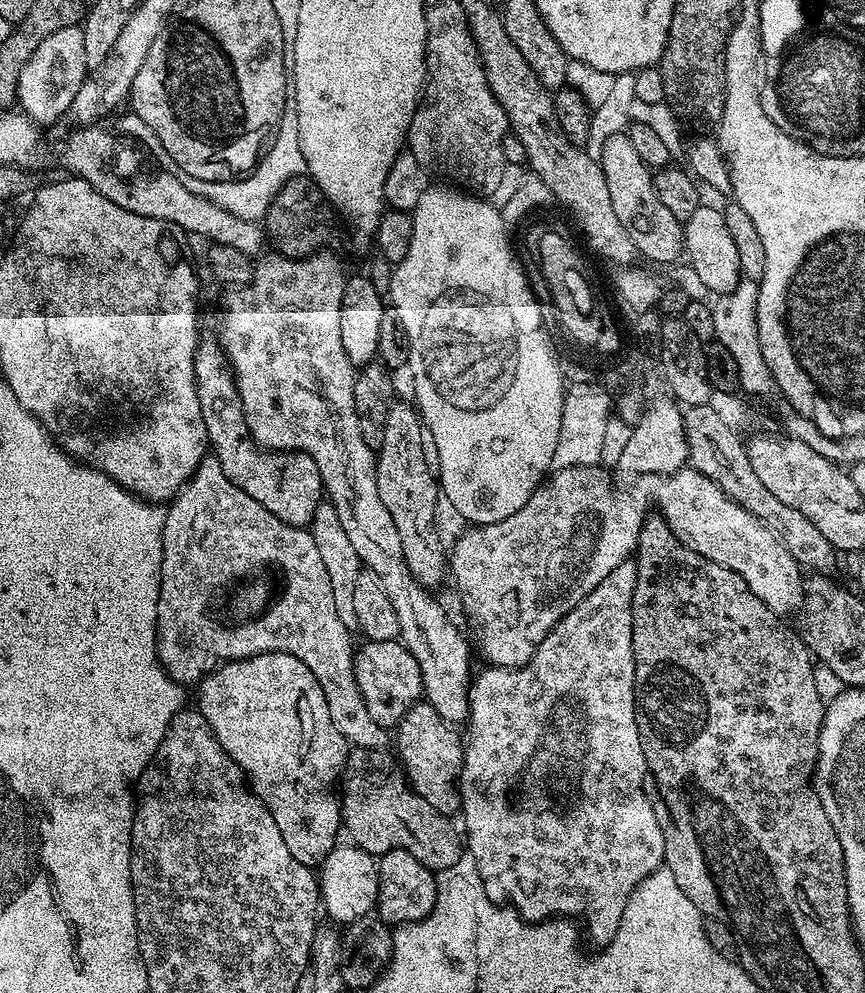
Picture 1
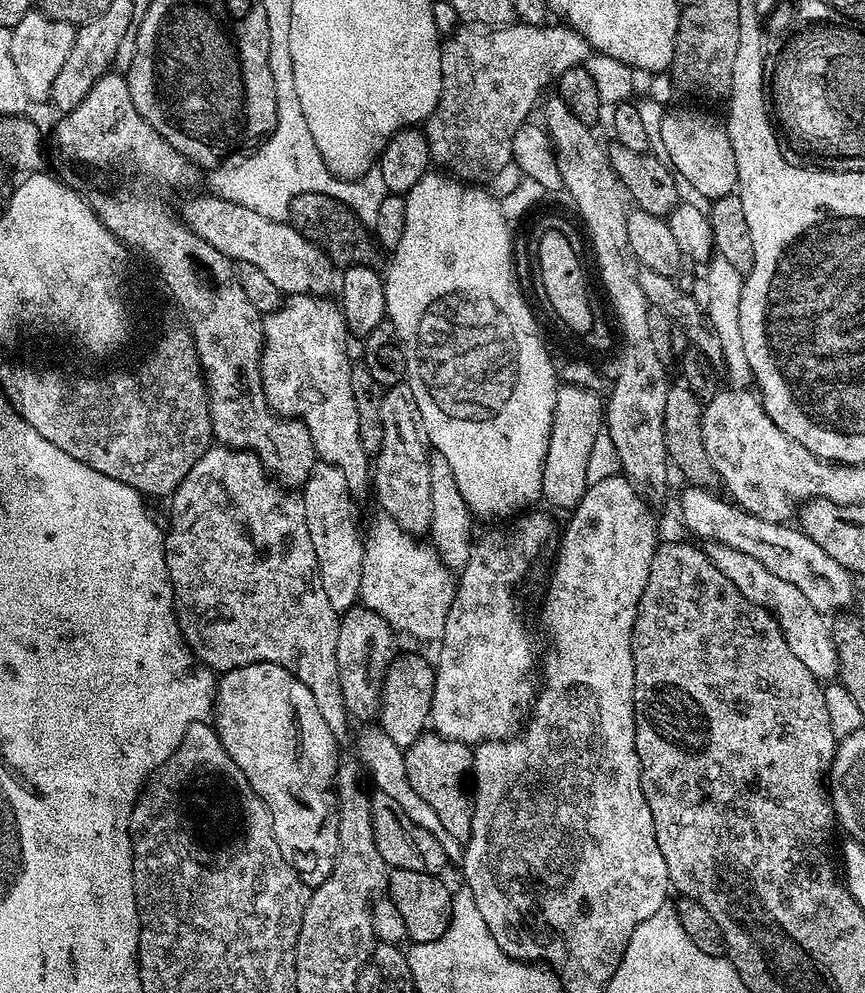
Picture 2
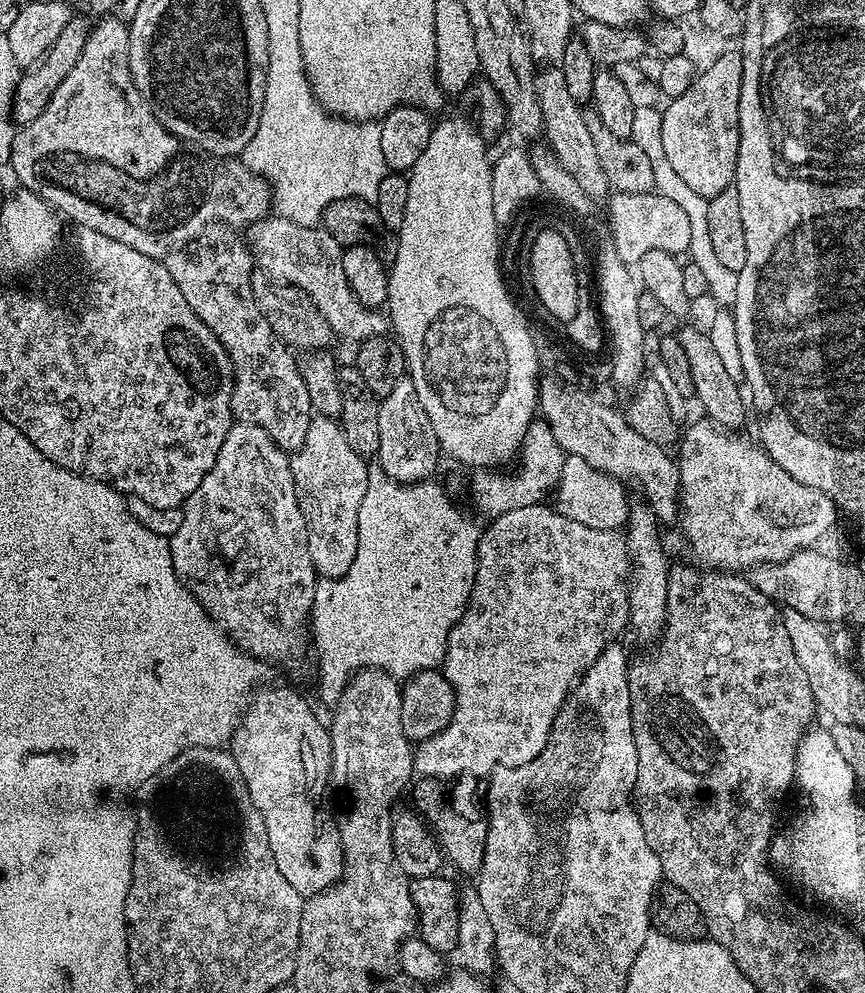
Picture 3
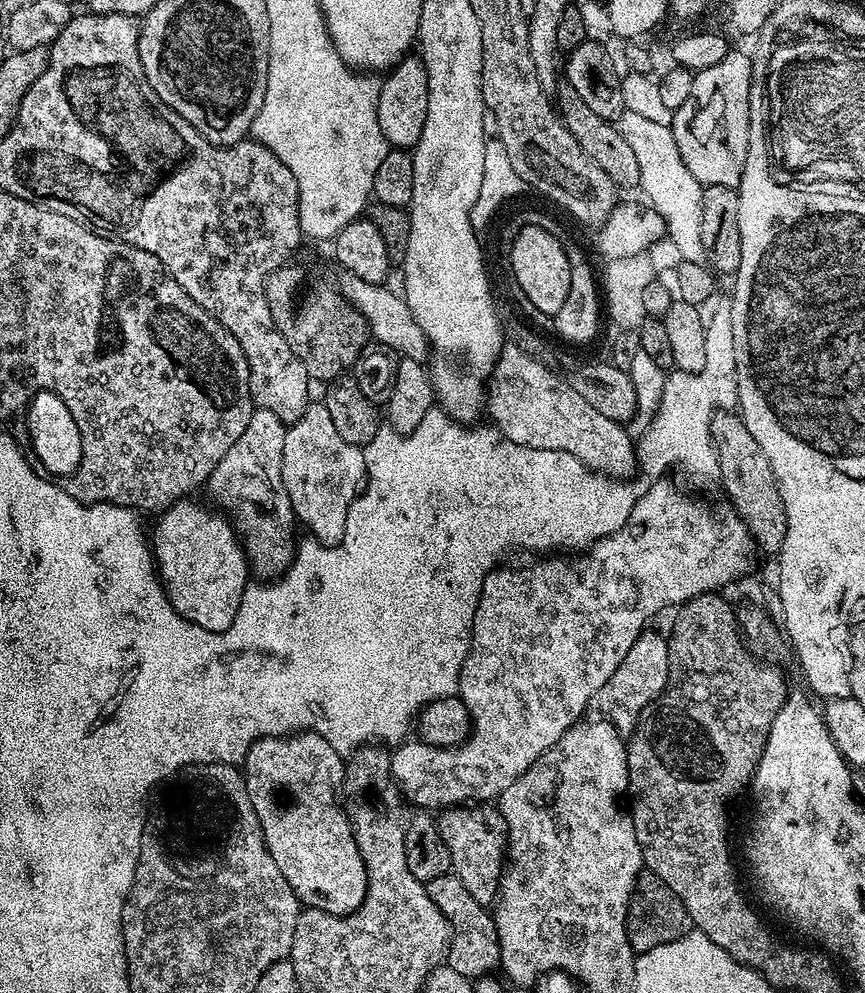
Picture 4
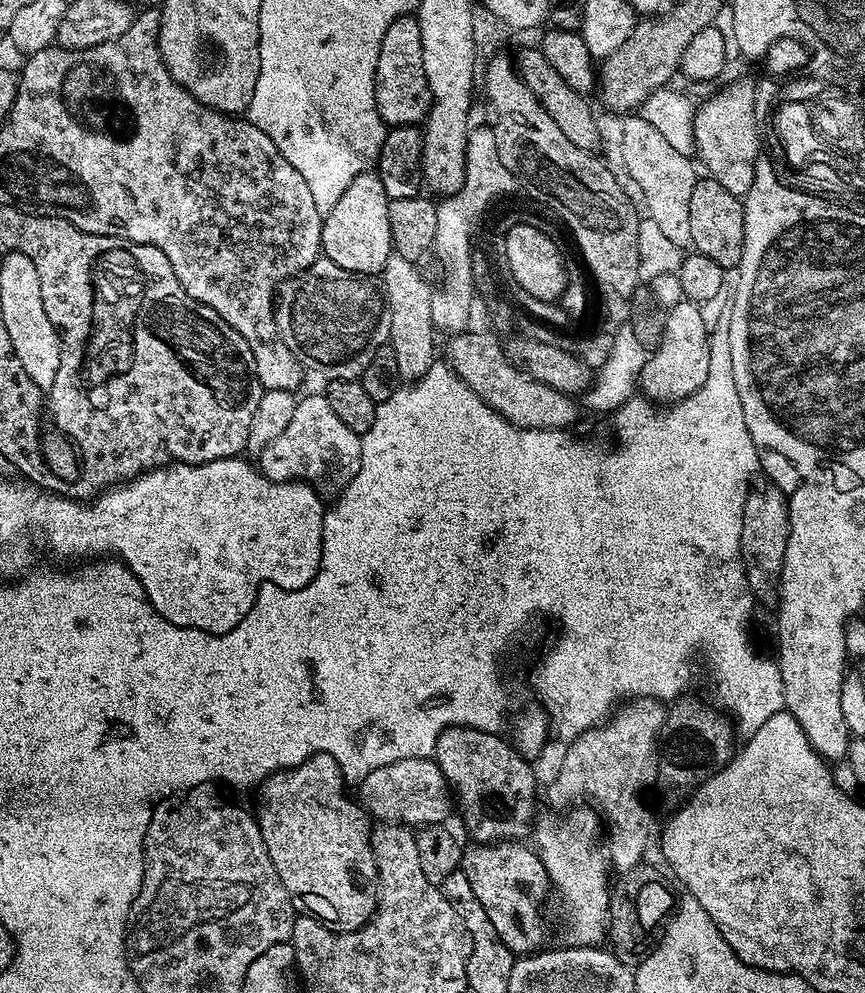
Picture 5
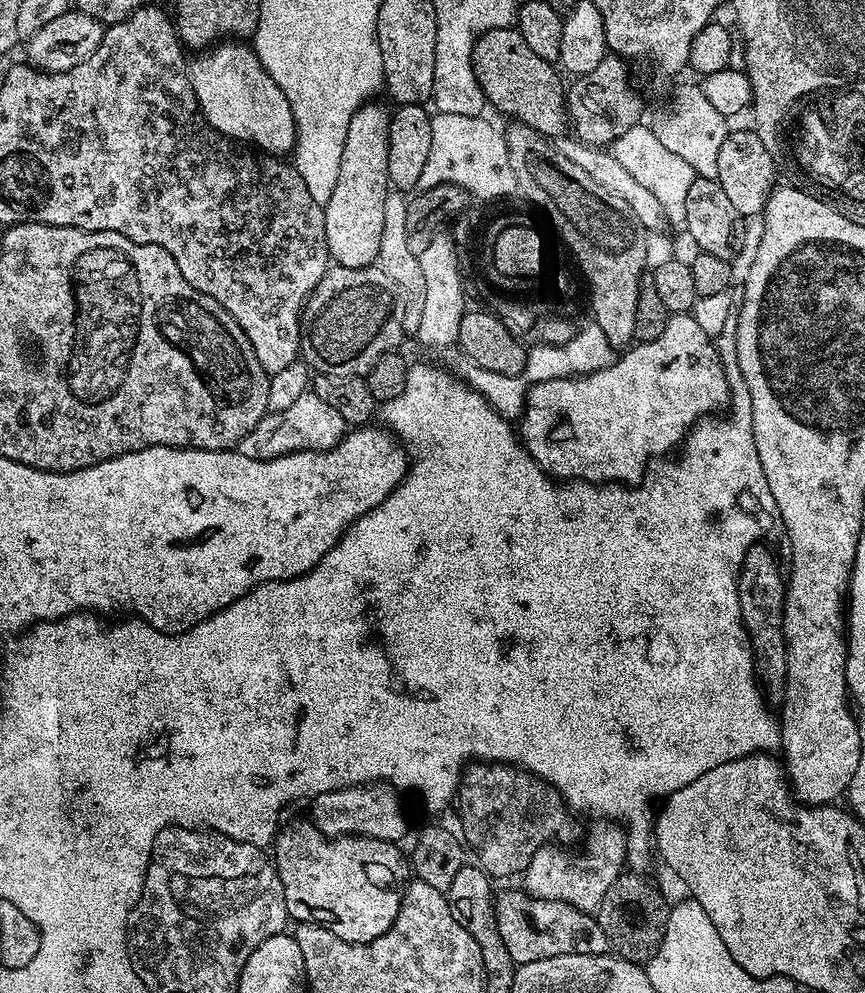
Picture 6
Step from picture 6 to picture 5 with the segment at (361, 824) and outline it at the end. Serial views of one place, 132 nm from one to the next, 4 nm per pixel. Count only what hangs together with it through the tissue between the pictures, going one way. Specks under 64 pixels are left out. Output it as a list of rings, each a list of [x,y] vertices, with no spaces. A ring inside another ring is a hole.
[[[406,758],[398,762],[390,762],[390,766],[378,766],[378,770],[370,770],[364,779],[359,781],[360,796],[358,800],[366,809],[369,817],[380,822],[399,822],[405,826],[427,826],[444,824],[447,816],[454,812],[454,796],[450,791],[448,779],[436,765],[435,759]]]

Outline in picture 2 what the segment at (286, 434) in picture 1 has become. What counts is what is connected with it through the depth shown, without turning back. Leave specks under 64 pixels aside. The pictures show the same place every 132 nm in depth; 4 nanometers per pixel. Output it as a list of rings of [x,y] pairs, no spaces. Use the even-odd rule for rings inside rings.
[[[289,295],[279,308],[264,316],[264,349],[260,352],[260,381],[264,387],[264,400],[277,416],[302,420],[310,430],[310,438],[316,447],[317,457],[328,464],[338,466],[346,474],[346,482],[353,494],[369,491],[370,453],[362,446],[358,434],[358,406],[352,389],[353,361],[348,360],[348,348],[344,336],[349,335],[344,325],[344,314],[335,299],[324,296]]]

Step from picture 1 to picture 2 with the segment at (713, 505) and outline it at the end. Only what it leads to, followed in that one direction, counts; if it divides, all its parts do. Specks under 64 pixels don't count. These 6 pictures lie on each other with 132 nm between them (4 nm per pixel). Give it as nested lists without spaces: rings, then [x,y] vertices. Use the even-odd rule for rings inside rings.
[[[712,542],[707,545],[706,551],[710,562],[714,562],[714,566],[718,566],[718,570],[722,570],[722,574],[726,574],[726,578],[730,578],[730,582],[734,582],[738,590],[742,590],[742,594],[751,604],[762,606],[772,614],[786,638],[786,646],[790,646],[790,651],[806,665],[806,670],[810,670],[816,680],[832,682],[837,679],[840,663],[834,650],[829,621],[825,613],[810,606],[809,600],[803,596],[802,590],[798,590],[798,586],[794,586],[794,582],[778,578],[778,574],[762,566],[758,558],[742,554],[742,550],[734,550],[728,544]]]

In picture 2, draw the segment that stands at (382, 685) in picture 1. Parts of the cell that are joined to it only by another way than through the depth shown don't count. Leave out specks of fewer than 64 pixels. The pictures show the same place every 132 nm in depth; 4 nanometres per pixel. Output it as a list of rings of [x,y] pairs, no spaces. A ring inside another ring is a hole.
[[[416,652],[397,655],[384,675],[384,685],[380,691],[379,731],[384,732],[402,749],[408,749],[429,727],[434,698],[436,670],[431,659]]]

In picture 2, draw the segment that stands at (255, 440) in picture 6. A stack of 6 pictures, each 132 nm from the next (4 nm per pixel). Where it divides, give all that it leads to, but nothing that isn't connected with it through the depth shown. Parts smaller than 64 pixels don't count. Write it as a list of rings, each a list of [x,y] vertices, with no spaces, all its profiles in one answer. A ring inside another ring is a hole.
[[[317,462],[310,478],[306,478],[302,499],[306,510],[306,530],[310,530],[310,542],[314,542],[322,590],[326,590],[326,599],[337,614],[343,614],[359,601],[362,582],[364,540],[356,521],[354,494],[346,482],[346,474],[342,474],[338,466]]]

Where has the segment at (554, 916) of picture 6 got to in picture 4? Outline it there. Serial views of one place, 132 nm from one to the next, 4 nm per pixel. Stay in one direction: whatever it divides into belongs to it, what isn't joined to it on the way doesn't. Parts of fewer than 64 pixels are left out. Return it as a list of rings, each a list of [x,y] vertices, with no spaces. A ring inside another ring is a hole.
[[[453,806],[443,809],[435,822],[442,842],[446,842],[446,850],[450,850],[451,875],[456,876],[480,904],[495,905],[508,851],[508,827],[502,814],[492,806]]]

